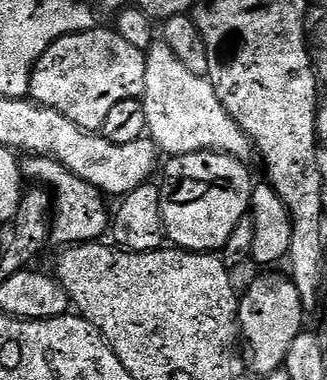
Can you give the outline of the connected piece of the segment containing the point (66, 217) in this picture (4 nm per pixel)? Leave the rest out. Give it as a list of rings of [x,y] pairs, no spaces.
[[[28,155],[22,161],[22,173],[29,182],[39,183],[52,194],[54,208],[50,213],[50,241],[54,246],[71,247],[81,243],[96,243],[100,237],[110,229],[110,205],[105,194],[94,188],[90,183],[78,179],[62,163],[58,163],[49,157],[37,157]]]

